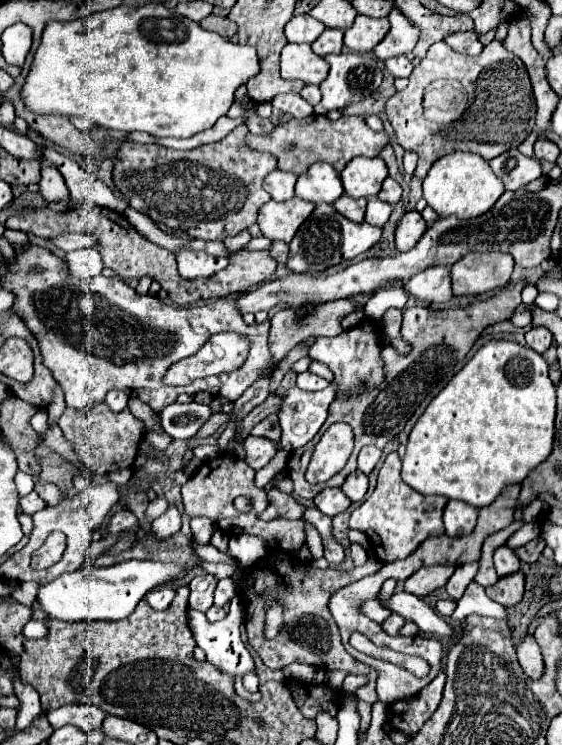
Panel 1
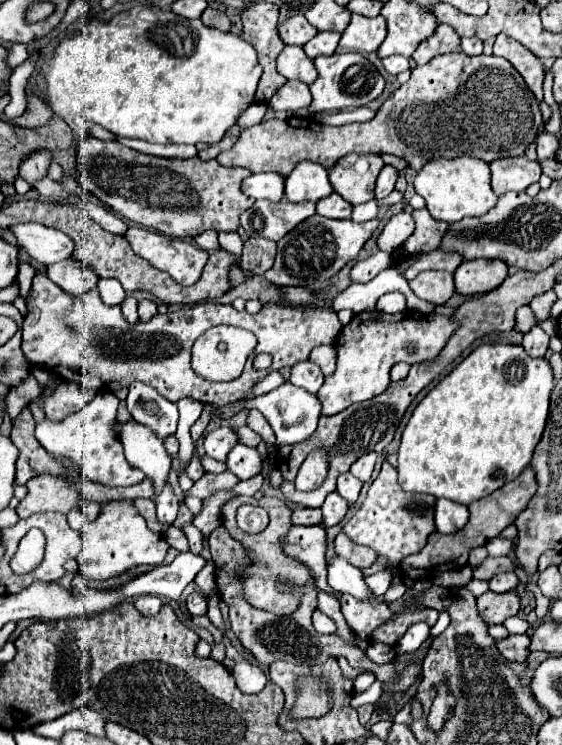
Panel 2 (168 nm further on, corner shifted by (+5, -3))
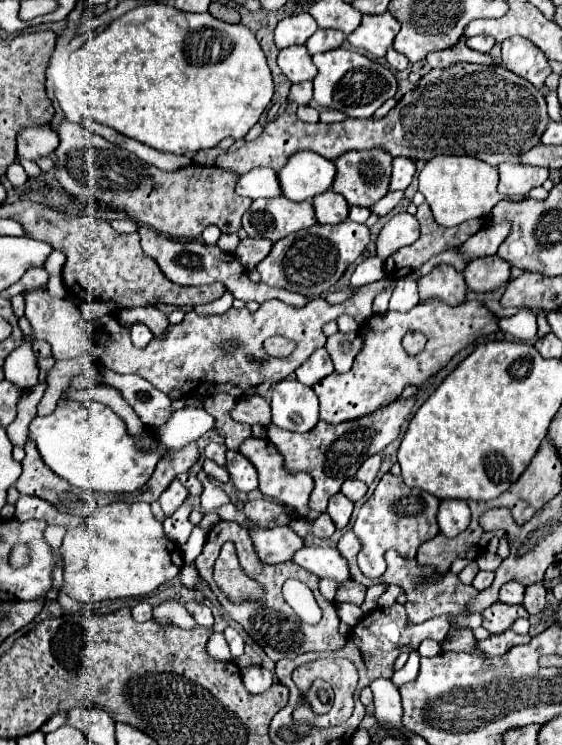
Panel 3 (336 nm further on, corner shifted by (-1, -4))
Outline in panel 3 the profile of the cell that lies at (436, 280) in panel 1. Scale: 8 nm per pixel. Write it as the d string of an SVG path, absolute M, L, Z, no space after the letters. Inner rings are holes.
M437 265L429 275L419 279L417 289L421 301L437 297L449 305L461 305L467 295L463 275L455 271L451 265Z

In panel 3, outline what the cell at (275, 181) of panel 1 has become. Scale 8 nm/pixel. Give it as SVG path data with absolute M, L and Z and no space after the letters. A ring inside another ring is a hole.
M255 167L255 169L239 175L235 193L241 197L259 199L259 197L279 197L281 189L279 189L279 181L277 181L273 169Z

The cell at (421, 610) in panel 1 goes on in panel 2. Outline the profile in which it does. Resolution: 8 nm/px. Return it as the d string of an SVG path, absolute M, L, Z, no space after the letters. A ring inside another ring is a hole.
M337 556L329 564L327 570L329 570L327 582L333 590L343 592L343 594L351 594L361 602L383 602L383 598L373 598L373 594L369 594L369 586L365 586L365 578L363 578L361 570L351 566L347 560Z

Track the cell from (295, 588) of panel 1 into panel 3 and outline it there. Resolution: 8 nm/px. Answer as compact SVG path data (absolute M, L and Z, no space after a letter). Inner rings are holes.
M219 521L207 535L207 543L201 551L201 555L195 559L195 567L199 571L199 575L209 583L211 591L217 595L219 603L225 607L225 611L231 615L231 619L235 619L237 623L243 625L243 629L253 637L253 641L257 645L263 647L263 651L267 653L267 657L271 661L279 661L279 659L293 659L301 653L307 653L307 651L337 651L345 645L345 637L339 635L339 615L337 615L337 607L335 603L323 599L323 595L319 593L319 577L317 575L311 575L311 571L305 571L303 567L295 565L293 561L285 561L285 563L279 563L279 565L265 565L265 563L259 563L257 555L253 553L253 543L249 539L249 533L239 527L237 523L227 523L227 521ZM225 541L233 541L235 543L235 551L237 551L237 557L239 557L239 565L241 569L245 571L247 577L255 579L265 595L261 599L245 599L241 603L233 603L225 597L225 593L219 591L219 587L215 585L213 581L213 563L215 559L219 557L219 551L223 547ZM287 579L299 579L299 581L305 581L309 585L309 589L313 591L321 611L323 611L323 617L317 625L309 625L305 621L301 621L297 617L297 613L293 613L293 609L287 605L287 601L283 599L281 595L281 585L287 581ZM319 631L319 635L317 635ZM325 631L325 633L323 633ZM327 631L331 631L331 635L327 635Z

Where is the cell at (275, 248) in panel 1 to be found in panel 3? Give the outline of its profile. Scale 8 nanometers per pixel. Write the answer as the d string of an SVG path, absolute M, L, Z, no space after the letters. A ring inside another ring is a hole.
M245 237L237 245L235 257L239 259L239 263L243 263L245 269L253 269L261 259L265 259L265 255L269 255L271 247L273 247L273 243L267 241L267 239L251 239L251 237Z

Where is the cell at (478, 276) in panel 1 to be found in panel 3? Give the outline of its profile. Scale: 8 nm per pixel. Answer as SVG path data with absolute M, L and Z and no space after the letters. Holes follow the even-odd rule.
M497 255L477 257L465 267L463 275L465 275L465 283L471 291L485 293L485 291L493 291L493 289L505 285L509 281L511 267L507 261L499 259Z

